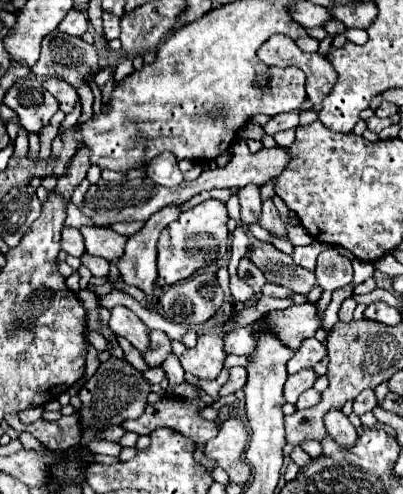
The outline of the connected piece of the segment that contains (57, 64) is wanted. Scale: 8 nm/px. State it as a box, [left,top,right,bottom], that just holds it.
[32,30,100,128]

